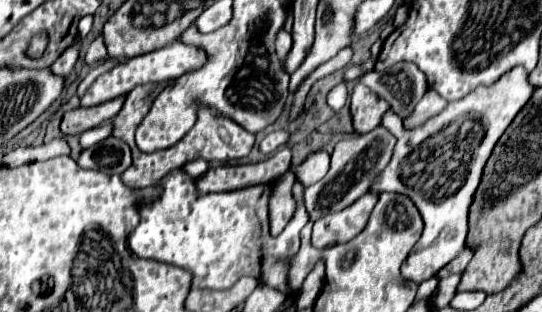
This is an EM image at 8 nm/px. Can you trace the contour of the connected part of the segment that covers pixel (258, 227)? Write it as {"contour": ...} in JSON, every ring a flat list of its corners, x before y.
{"contour":[[184,169,170,171,158,185,162,189,160,197,140,207,140,223,128,239,134,255,190,269,194,275,192,287,212,289,212,285,218,285,214,289,222,289,224,285,234,285,242,275,252,275,260,283,282,289,286,295,292,293,286,285,286,259,300,249,300,231,308,223,302,183,294,183,298,209,278,237,270,237,268,233,268,197,272,185,254,185,232,193,208,193,200,197,196,181]]}

